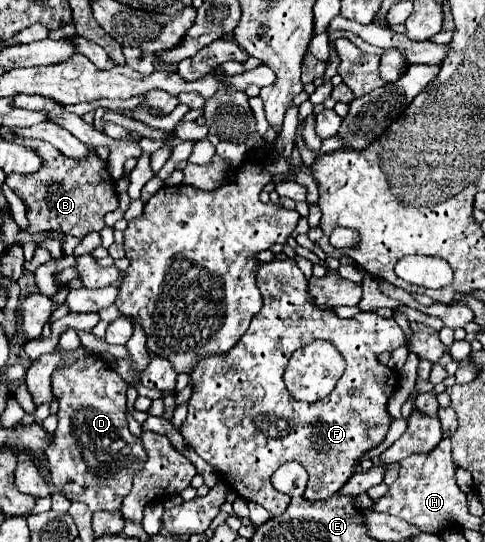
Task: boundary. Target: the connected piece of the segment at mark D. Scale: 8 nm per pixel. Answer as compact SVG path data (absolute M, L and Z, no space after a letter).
M79 346L73 352L61 352L61 362L51 376L51 384L59 400L59 424L53 432L53 446L45 450L53 488L69 500L87 504L91 512L119 510L123 498L131 492L133 476L147 458L141 438L135 438L127 428L127 382L109 362L97 354L87 354Z

